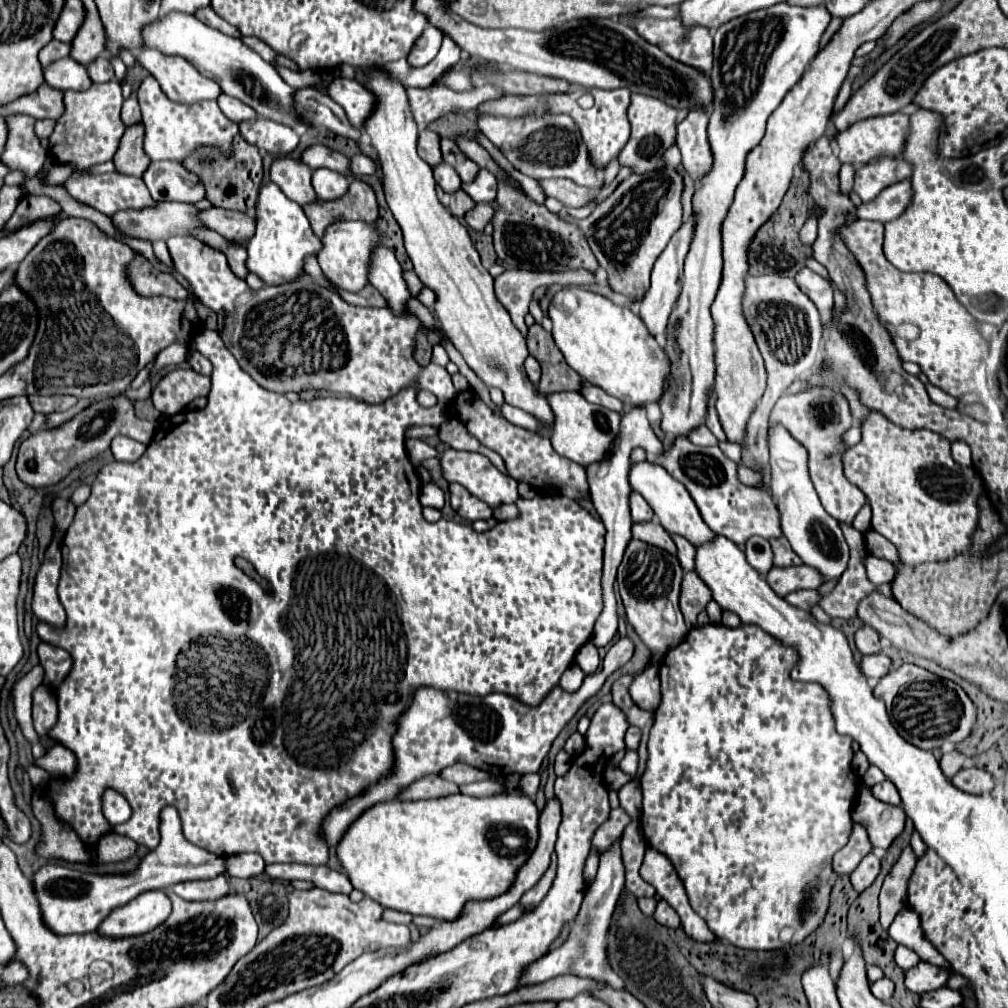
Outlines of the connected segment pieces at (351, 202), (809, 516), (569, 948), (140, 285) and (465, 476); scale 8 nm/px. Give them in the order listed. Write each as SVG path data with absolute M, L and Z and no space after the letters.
M350 180L348 192L336 200L314 200L304 204L304 214L310 220L312 232L322 236L322 230L330 222L338 220L362 220L372 224L378 218L378 204L372 188L362 180Z
M782 426L770 428L768 446L770 446L770 472L772 472L770 488L776 498L776 506L780 510L782 534L788 538L792 550L800 556L800 560L806 566L812 566L820 572L822 582L838 580L848 566L850 550L848 550L848 544L844 540L838 520L832 520L826 514L810 482L810 476L806 470L804 446L798 444L786 430L782 430Z
M616 842L600 858L596 880L584 892L584 902L580 906L578 918L572 924L572 932L570 932L568 940L560 948L554 948L550 954L546 954L538 962L534 962L522 976L520 984L544 982L558 974L574 974L574 976L588 976L594 980L602 980L617 990L626 990L622 978L610 966L606 966L608 962L606 962L606 948L604 948L606 930L608 930L614 906L618 902L622 882L624 882L624 870L622 870L622 858L618 854L618 842Z
M136 254L134 262L130 266L130 278L132 278L136 292L142 296L162 294L162 296L168 296L174 300L184 300L188 296L188 292L170 274L164 274L164 272L158 272L156 268L152 268L152 264L146 258L142 258L140 254Z
M448 448L444 452L434 450L432 456L440 460L442 476L448 482L462 484L464 488L468 488L468 492L472 492L474 496L478 496L488 506L494 508L494 506L510 504L510 502L518 500L518 482L512 480L512 478L508 478L508 476L504 476L500 470L496 470L486 456L482 456L478 452L464 452L464 450L454 450L454 448Z

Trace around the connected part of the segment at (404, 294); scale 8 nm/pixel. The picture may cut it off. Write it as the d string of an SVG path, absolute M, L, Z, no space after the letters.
M384 244L372 250L368 282L388 300L388 308L394 314L406 314L404 302L410 300L408 286L402 278L402 268L390 248Z

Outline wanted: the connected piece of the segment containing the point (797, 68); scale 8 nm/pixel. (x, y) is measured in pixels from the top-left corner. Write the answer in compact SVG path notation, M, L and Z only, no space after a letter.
M786 2L734 18L714 32L714 66L710 82L714 100L708 110L708 144L712 152L712 168L702 176L692 198L694 234L684 262L682 290L668 318L666 356L670 360L670 376L658 406L662 410L660 428L664 434L688 436L700 428L706 418L706 406L716 378L714 366L714 322L710 306L722 280L722 222L734 200L738 182L744 176L748 152L758 146L764 136L768 116L778 108L786 92L802 78L806 66L820 50L818 42L830 22L826 6L800 8Z

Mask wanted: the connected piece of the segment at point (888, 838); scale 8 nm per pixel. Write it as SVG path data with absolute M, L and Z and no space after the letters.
M870 788L862 790L852 806L852 820L862 822L868 830L870 844L874 848L888 848L892 840L904 830L904 812L898 806L886 806L872 798Z

